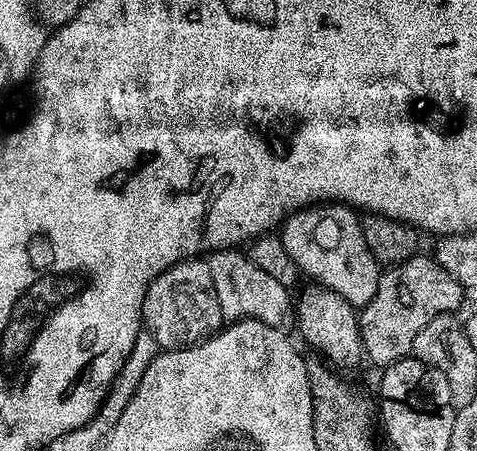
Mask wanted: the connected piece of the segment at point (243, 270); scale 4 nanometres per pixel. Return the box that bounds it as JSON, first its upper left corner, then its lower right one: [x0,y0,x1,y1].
[208,247,292,327]

